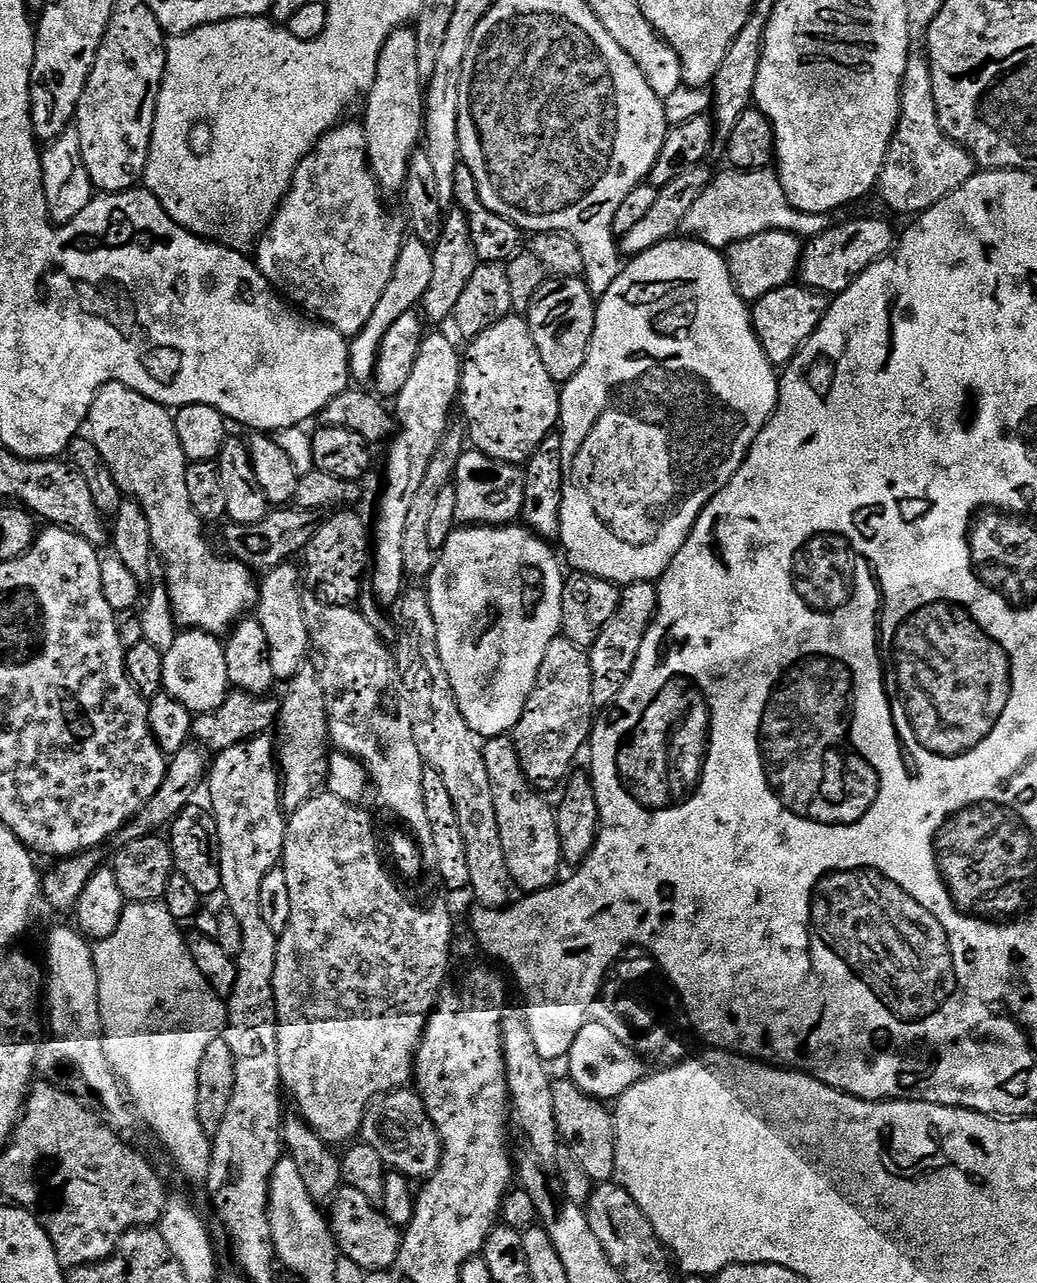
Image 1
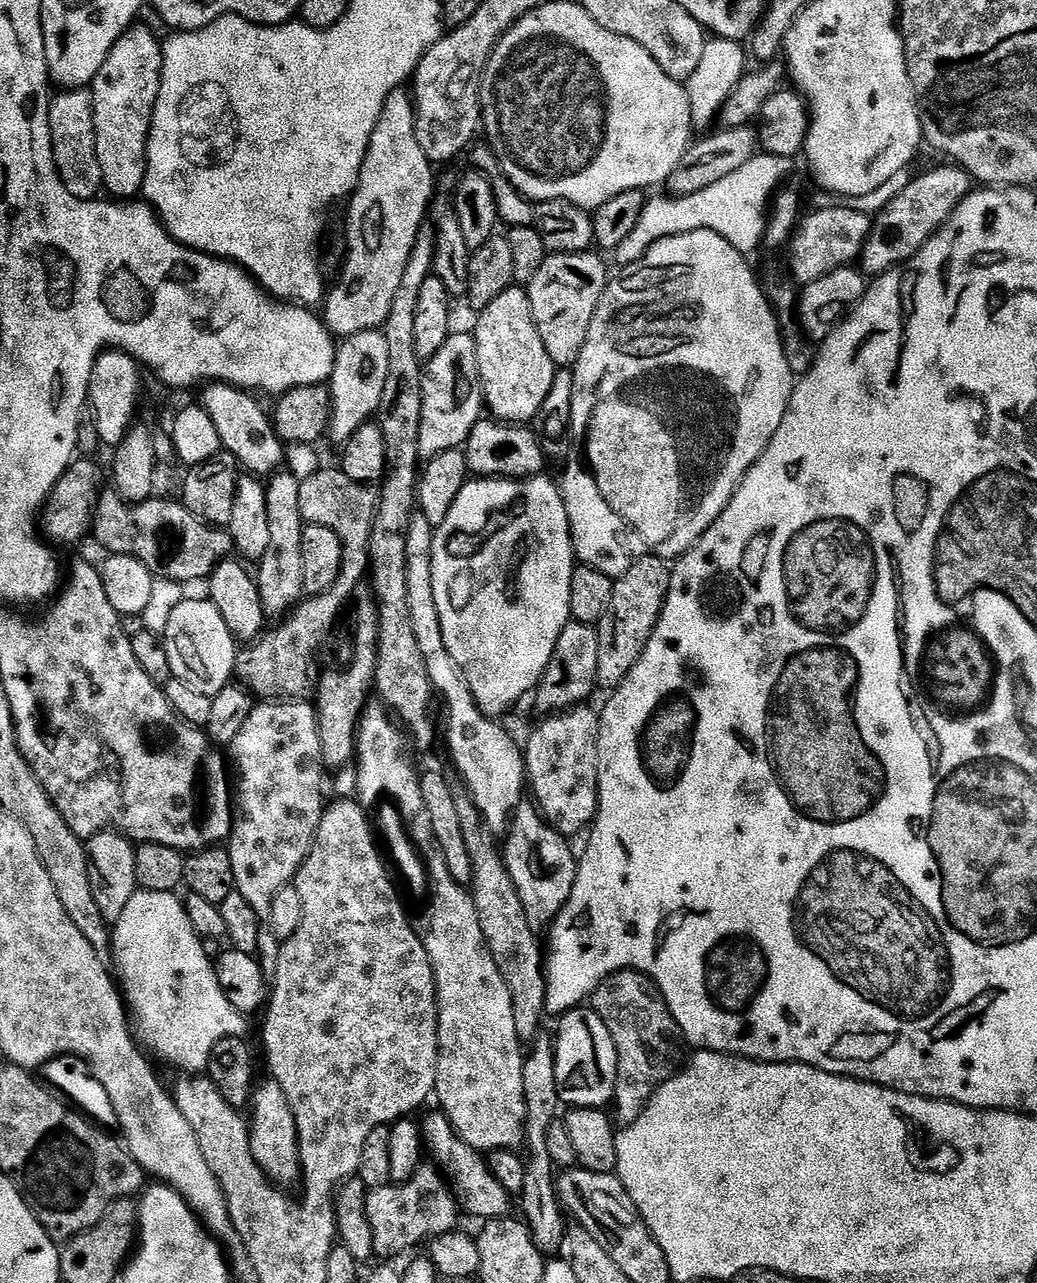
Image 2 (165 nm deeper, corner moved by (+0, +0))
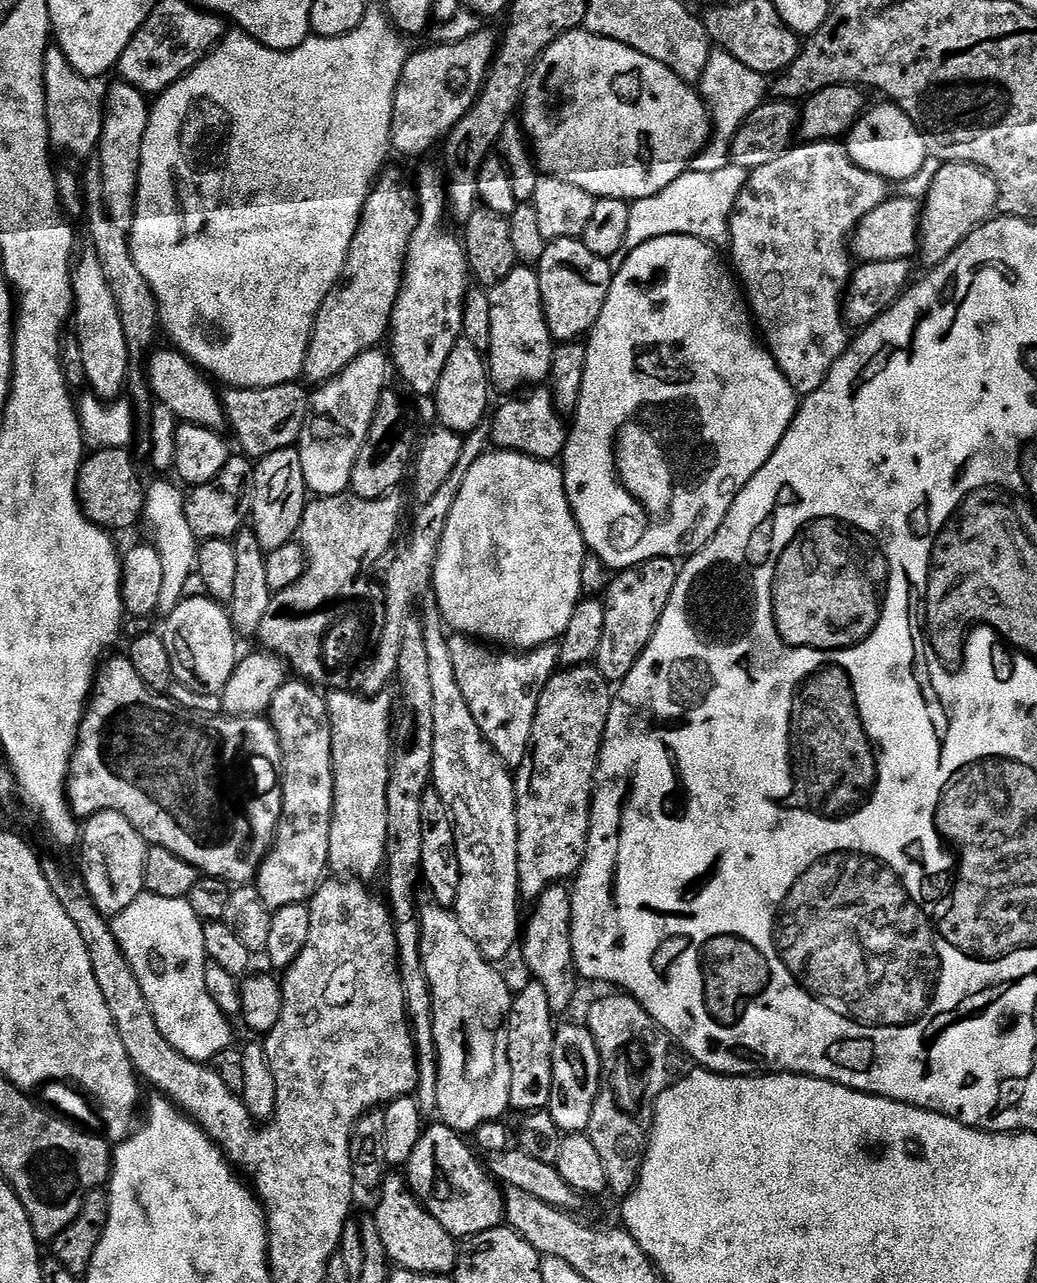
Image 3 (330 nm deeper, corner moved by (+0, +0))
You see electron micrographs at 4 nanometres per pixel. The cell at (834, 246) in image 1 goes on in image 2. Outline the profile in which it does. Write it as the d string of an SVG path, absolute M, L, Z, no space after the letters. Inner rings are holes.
M948 166L952 168L932 168L929 172L913 175L912 181L904 191L894 198L875 217L872 225L872 232L868 236L864 248L860 251L858 264L865 273L879 274L887 272L888 269L905 264L931 236L945 224L952 216L952 212L959 204L973 191L974 181L963 168L959 166Z

